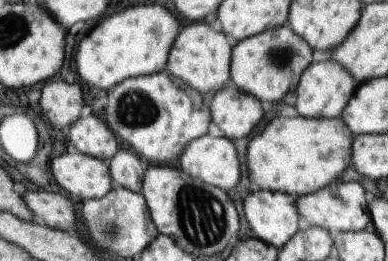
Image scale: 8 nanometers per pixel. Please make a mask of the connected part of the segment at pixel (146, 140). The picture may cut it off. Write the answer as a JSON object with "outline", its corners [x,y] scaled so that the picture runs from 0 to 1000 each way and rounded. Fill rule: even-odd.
{"outline":[[[430,264],[399,287],[369,287],[317,307],[281,349],[271,456],[294,506],[320,533],[325,563],[363,609],[433,617],[464,598],[500,533],[518,529],[539,494],[544,425],[523,395],[526,356],[479,322]],[[410,387],[410,441],[405,441]]]}

